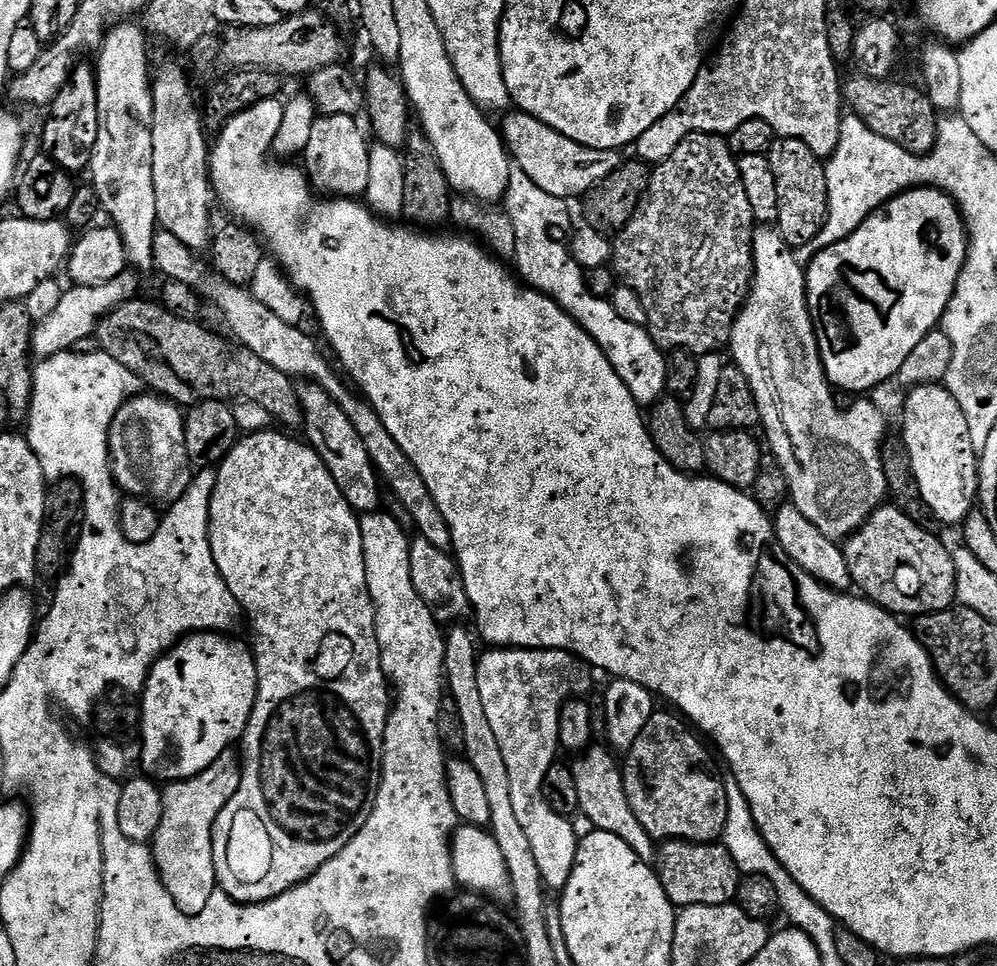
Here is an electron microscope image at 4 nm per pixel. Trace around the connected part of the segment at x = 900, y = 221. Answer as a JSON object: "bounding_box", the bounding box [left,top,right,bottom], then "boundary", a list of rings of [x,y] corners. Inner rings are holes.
{"bounding_box":[806,188,968,394],"boundary":[[[914,188],[907,192],[901,192],[894,199],[888,200],[877,212],[871,212],[863,222],[845,240],[830,246],[818,253],[806,269],[806,283],[808,285],[808,309],[812,311],[812,321],[816,331],[816,350],[822,372],[828,375],[831,387],[848,390],[855,394],[868,394],[871,388],[884,384],[888,379],[899,373],[902,362],[910,358],[910,350],[926,338],[937,327],[936,324],[944,316],[948,303],[956,296],[956,283],[960,277],[960,271],[964,265],[964,259],[968,253],[968,229],[964,226],[964,218],[952,197],[941,192],[939,188]]]}

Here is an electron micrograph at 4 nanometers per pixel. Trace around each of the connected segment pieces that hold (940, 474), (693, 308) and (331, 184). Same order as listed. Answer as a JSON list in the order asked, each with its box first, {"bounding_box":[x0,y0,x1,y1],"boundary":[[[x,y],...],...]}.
[{"bounding_box":[902,383,980,525],"boundary":[[[943,383],[918,384],[907,395],[902,439],[906,450],[910,450],[920,497],[935,519],[937,516],[944,524],[963,525],[965,518],[977,507],[980,490],[978,453],[970,442],[966,414],[962,414],[962,406],[954,402]]]},{"bounding_box":[610,132,756,358],"boundary":[[[694,132],[690,134],[676,150],[664,161],[658,163],[651,169],[652,177],[648,183],[648,192],[640,199],[640,204],[636,208],[636,212],[630,218],[630,222],[625,228],[621,228],[619,232],[615,233],[612,240],[612,258],[610,261],[611,267],[614,269],[617,277],[626,286],[630,286],[634,290],[634,294],[638,294],[638,298],[642,298],[642,306],[646,306],[647,329],[649,334],[652,335],[652,340],[661,350],[679,350],[681,352],[691,352],[693,356],[699,358],[708,353],[719,353],[723,344],[724,347],[732,339],[732,327],[736,321],[736,316],[740,313],[740,309],[744,307],[744,301],[748,299],[748,293],[752,287],[752,273],[756,270],[756,263],[754,262],[754,254],[752,253],[752,233],[756,219],[750,210],[750,202],[746,198],[746,186],[742,186],[742,178],[740,177],[740,166],[737,157],[733,156],[732,151],[728,149],[728,141],[723,135],[712,135],[710,133]]]},{"bounding_box":[302,115,370,198],"boundary":[[[317,115],[310,129],[310,142],[306,142],[302,153],[303,159],[308,159],[306,175],[313,189],[336,198],[363,197],[366,182],[370,182],[370,140],[366,132],[364,137],[363,130],[356,123],[358,120],[354,116]]]}]

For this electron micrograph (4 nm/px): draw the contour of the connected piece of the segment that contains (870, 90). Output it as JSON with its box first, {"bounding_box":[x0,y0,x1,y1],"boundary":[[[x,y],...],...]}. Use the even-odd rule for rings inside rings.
{"bounding_box":[842,74,938,156],"boundary":[[[856,74],[852,81],[842,88],[842,100],[850,107],[851,115],[857,116],[874,134],[882,134],[882,138],[890,138],[902,150],[915,156],[925,156],[936,144],[936,125],[938,113],[930,102],[923,87],[911,88],[908,84],[895,84],[895,79],[875,80],[863,74]]]}

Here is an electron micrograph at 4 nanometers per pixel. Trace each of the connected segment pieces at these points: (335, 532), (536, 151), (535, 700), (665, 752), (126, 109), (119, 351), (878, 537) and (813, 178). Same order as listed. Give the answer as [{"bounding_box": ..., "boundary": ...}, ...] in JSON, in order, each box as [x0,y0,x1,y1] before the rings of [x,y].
[{"bounding_box":[208,430,390,904],"boundary":[[[265,430],[262,432],[250,432],[241,435],[237,439],[233,448],[224,455],[224,459],[220,461],[216,468],[216,485],[214,486],[214,494],[210,502],[210,522],[208,523],[208,537],[210,538],[210,546],[214,554],[214,562],[218,566],[221,578],[226,582],[226,586],[230,590],[230,594],[234,594],[234,598],[240,603],[241,613],[252,623],[252,640],[250,639],[250,651],[256,657],[256,677],[258,678],[258,686],[256,687],[256,701],[254,702],[254,710],[248,719],[248,725],[242,737],[242,745],[244,744],[244,752],[242,751],[242,767],[240,769],[240,785],[234,794],[234,798],[230,798],[226,802],[226,806],[222,810],[222,814],[218,814],[216,825],[212,831],[212,845],[214,846],[214,866],[216,867],[216,883],[219,891],[224,892],[231,898],[237,900],[240,904],[261,904],[267,900],[275,900],[283,892],[288,892],[294,885],[301,884],[304,880],[309,880],[315,872],[320,869],[326,862],[330,862],[330,858],[337,856],[343,848],[349,844],[355,836],[360,833],[362,826],[366,826],[366,822],[370,818],[372,808],[376,804],[376,792],[380,789],[380,778],[382,775],[382,761],[384,759],[384,735],[386,734],[386,726],[388,725],[388,714],[390,711],[390,681],[382,670],[382,662],[380,661],[380,647],[378,646],[378,638],[376,637],[376,611],[372,605],[372,599],[368,593],[366,586],[366,562],[364,561],[364,551],[362,550],[362,530],[360,529],[360,516],[346,502],[346,498],[342,498],[342,490],[338,490],[338,482],[334,482],[334,478],[330,478],[330,470],[326,470],[326,466],[322,462],[322,458],[318,458],[318,454],[312,448],[312,445],[303,439],[291,440],[283,431],[272,432],[273,430]]]},{"bounding_box":[502,110,622,200],"boundary":[[[519,110],[509,111],[504,118],[504,128],[502,124],[504,147],[508,149],[509,157],[514,161],[515,167],[522,169],[536,185],[542,186],[542,190],[546,190],[546,194],[554,194],[559,200],[568,200],[573,198],[572,196],[583,197],[591,188],[601,184],[607,176],[614,174],[614,170],[620,168],[622,156],[619,151],[594,150],[582,146],[578,142],[558,134],[558,130],[546,126],[538,118]]]},{"bounding_box":[478,646,594,890],"boundary":[[[492,646],[484,651],[478,656],[478,694],[482,694],[482,707],[486,709],[486,718],[494,730],[494,738],[498,738],[498,747],[502,750],[506,770],[510,770],[510,799],[514,806],[514,814],[530,841],[530,851],[534,854],[534,862],[538,862],[538,874],[542,874],[545,889],[562,890],[566,882],[570,882],[570,874],[574,870],[578,832],[572,829],[573,821],[569,817],[560,816],[554,810],[550,810],[542,794],[542,778],[546,778],[546,770],[550,770],[550,766],[558,760],[556,752],[558,753],[560,748],[558,734],[560,707],[567,700],[589,695],[587,692],[592,688],[594,672],[573,652],[563,652],[560,648]]]},{"bounding_box":[622,712,726,843],"boundary":[[[653,712],[642,734],[638,734],[638,742],[626,753],[622,771],[630,810],[638,814],[638,822],[642,822],[653,841],[717,843],[726,826],[725,777],[720,776],[721,765],[709,745],[679,715],[669,712]]]},{"bounding_box":[90,22,158,269],"boundary":[[[116,22],[105,31],[103,41],[98,49],[100,57],[94,60],[96,69],[96,89],[98,90],[98,142],[94,142],[94,150],[92,151],[92,163],[90,165],[90,173],[92,172],[91,187],[96,189],[98,198],[100,199],[101,209],[106,213],[111,223],[119,232],[122,242],[124,243],[124,254],[127,263],[133,269],[153,267],[152,247],[154,246],[154,238],[158,231],[158,221],[156,219],[156,203],[154,202],[154,138],[152,137],[152,80],[150,79],[150,68],[148,72],[148,46],[146,44],[146,32],[139,23],[128,24],[132,22]]]},{"bounding_box":[96,298,304,429],"boundary":[[[133,298],[109,312],[96,328],[99,347],[114,362],[122,362],[153,393],[173,404],[191,406],[203,400],[231,401],[233,398],[258,402],[277,425],[299,429],[304,411],[293,377],[274,370],[270,362],[262,362],[258,354],[243,346],[234,349],[220,336],[207,332],[195,319],[169,312],[163,303]]]},{"bounding_box":[843,506,956,618],"boundary":[[[881,506],[864,525],[843,541],[846,566],[852,575],[852,583],[867,599],[897,617],[919,618],[930,612],[944,612],[953,607],[956,600],[956,575],[952,552],[923,524],[915,524],[902,510],[894,506]]]},{"bounding_box":[768,135,828,248],"boundary":[[[781,135],[768,151],[770,170],[778,182],[778,218],[780,236],[789,248],[806,246],[822,230],[828,217],[828,187],[826,186],[825,161],[816,155],[815,147],[799,135]]]}]

